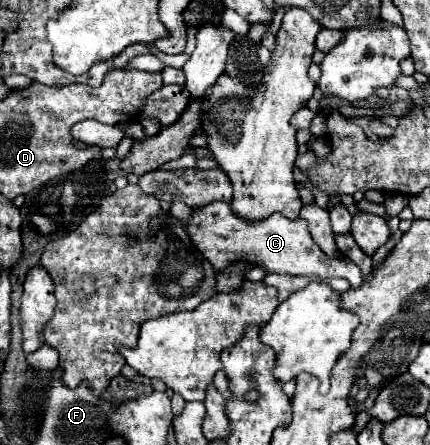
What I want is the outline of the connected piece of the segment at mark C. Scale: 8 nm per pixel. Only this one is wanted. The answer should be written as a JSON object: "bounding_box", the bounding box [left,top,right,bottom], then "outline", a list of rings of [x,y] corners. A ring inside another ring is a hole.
{"bounding_box":[184,202,362,288],"outline":[[[212,202],[208,206],[200,206],[192,210],[184,228],[192,240],[192,244],[212,262],[214,270],[224,270],[226,266],[248,260],[250,264],[262,266],[268,272],[290,274],[290,276],[320,276],[320,278],[346,278],[354,288],[360,286],[362,274],[360,268],[350,258],[328,258],[322,250],[312,242],[308,234],[308,226],[302,218],[290,220],[282,214],[272,214],[260,222],[246,222],[232,214],[230,206],[224,202]]]}

